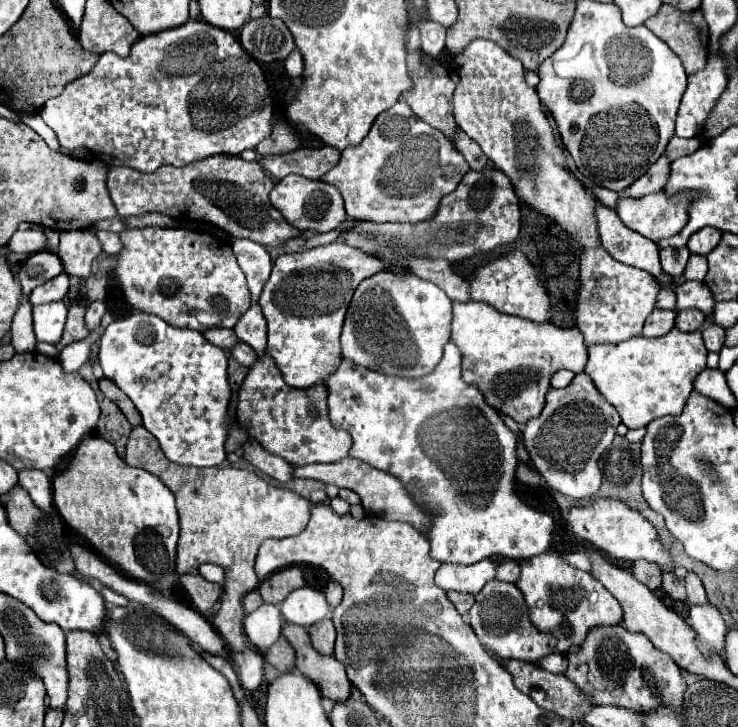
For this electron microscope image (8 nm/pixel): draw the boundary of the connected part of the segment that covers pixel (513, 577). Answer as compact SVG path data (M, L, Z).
M513 559L501 561L501 563L497 565L497 579L499 579L499 581L515 583L515 581L519 579L519 563L513 561Z

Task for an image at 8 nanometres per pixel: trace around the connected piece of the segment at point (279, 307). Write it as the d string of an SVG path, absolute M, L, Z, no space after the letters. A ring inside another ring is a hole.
M341 241L305 249L301 253L281 255L275 261L271 279L259 299L269 327L265 353L275 357L277 367L291 387L307 389L319 381L327 381L327 377L337 369L343 359L339 335L351 297L363 279L385 269L409 273L409 269L399 263L387 263L381 257Z

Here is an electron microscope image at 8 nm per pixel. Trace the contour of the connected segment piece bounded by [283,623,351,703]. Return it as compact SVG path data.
M287 623L283 627L283 635L297 653L297 671L319 685L323 697L331 699L333 703L347 701L351 695L351 681L347 679L343 663L335 657L323 657L317 653L307 631L299 625Z

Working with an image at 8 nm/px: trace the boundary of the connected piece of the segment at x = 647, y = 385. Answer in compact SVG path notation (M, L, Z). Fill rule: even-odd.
M673 327L663 337L651 339L651 337L639 335L639 337L631 337L631 341L621 341L617 345L603 345L603 343L591 345L589 361L583 371L591 377L597 391L617 409L623 425L627 425L629 429L639 429L639 427L647 427L647 423L651 423L657 417L681 413L683 405L687 403L689 393L693 391L695 377L707 367L705 359L707 359L707 349L703 345L701 331L685 333L685 331L679 331L677 327Z

